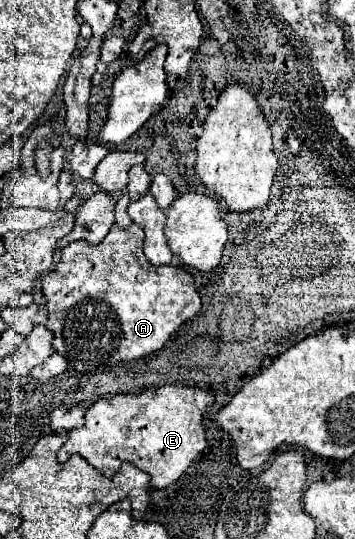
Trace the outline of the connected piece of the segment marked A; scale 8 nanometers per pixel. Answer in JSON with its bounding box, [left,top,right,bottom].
[42,224,200,372]

